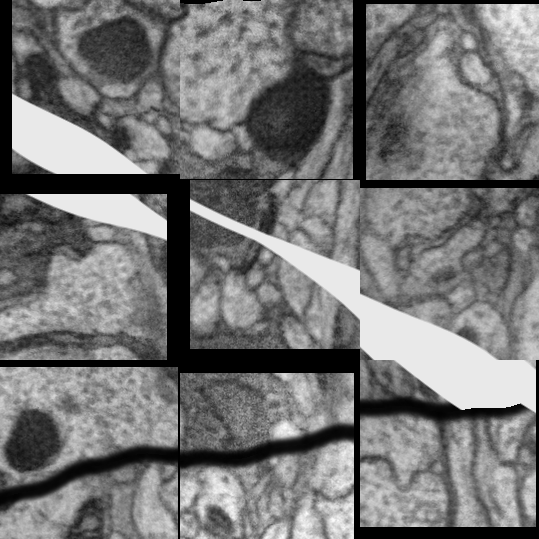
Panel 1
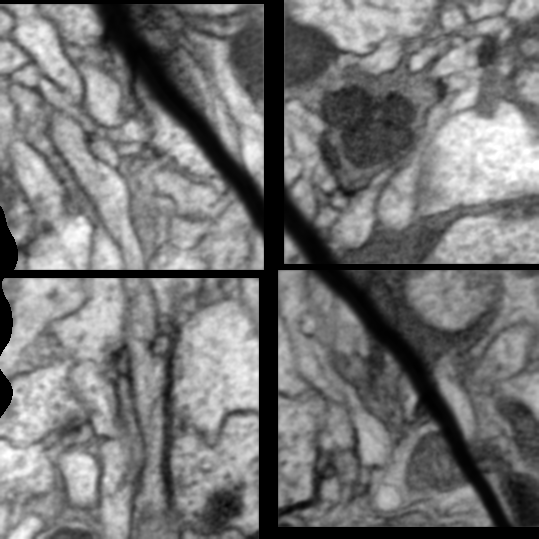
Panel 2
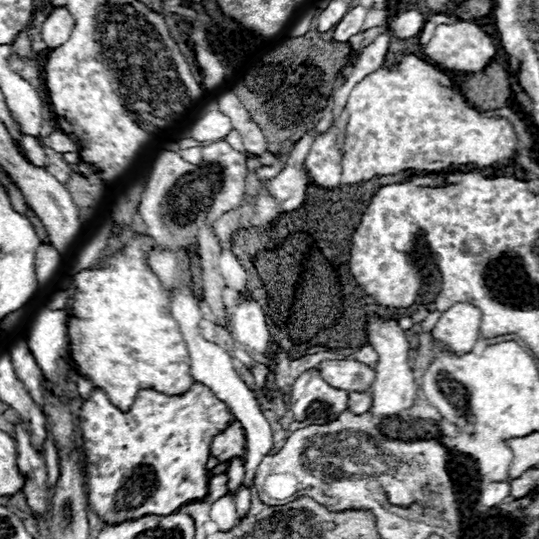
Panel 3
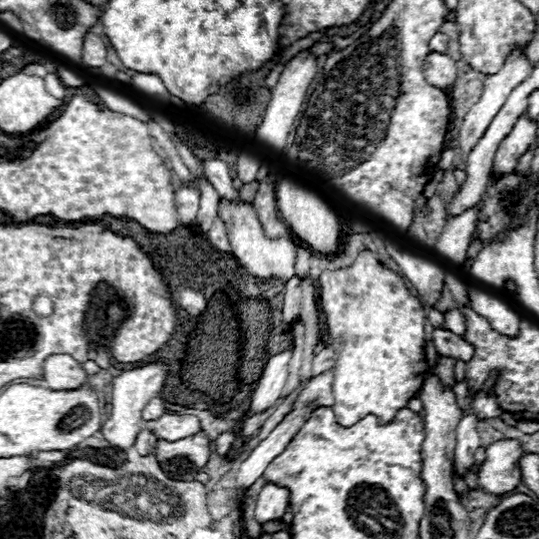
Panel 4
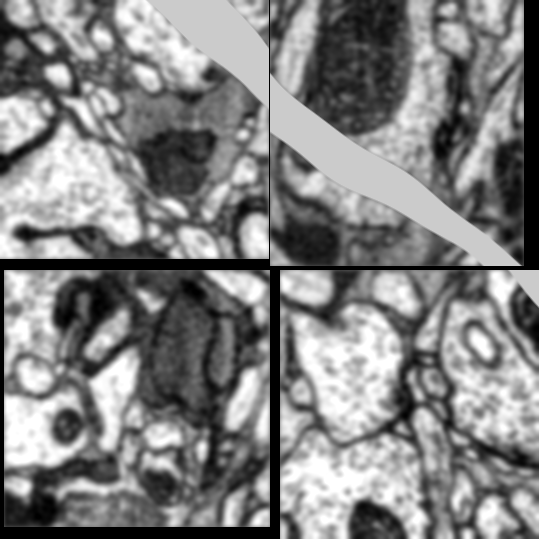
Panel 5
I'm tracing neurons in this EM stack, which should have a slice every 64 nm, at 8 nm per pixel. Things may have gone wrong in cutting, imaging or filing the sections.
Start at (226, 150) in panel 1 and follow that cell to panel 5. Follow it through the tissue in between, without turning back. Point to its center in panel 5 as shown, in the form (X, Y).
(148, 76)

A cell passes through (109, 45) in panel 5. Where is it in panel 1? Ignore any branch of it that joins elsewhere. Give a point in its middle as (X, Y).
(152, 95)

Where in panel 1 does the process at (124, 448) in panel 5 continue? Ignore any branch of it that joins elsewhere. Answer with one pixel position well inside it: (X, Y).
(189, 526)

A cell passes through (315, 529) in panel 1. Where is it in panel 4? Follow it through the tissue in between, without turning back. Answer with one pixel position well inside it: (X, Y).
(271, 502)

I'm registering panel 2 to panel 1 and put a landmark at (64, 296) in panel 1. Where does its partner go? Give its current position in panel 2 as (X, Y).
(516, 158)

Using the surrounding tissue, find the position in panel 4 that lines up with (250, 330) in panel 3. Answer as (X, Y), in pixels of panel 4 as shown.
(279, 371)

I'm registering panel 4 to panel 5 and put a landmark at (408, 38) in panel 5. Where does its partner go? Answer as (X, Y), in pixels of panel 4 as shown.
(405, 76)

